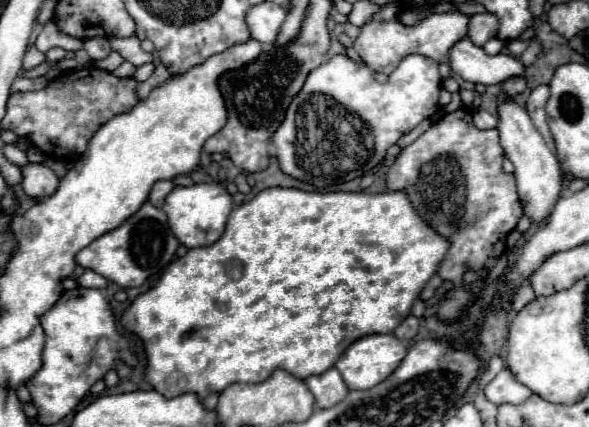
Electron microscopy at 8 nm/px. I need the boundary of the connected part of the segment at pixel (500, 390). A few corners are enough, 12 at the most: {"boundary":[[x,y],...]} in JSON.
{"boundary":[[503,369],[483,393],[495,405],[523,403],[531,389]]}

